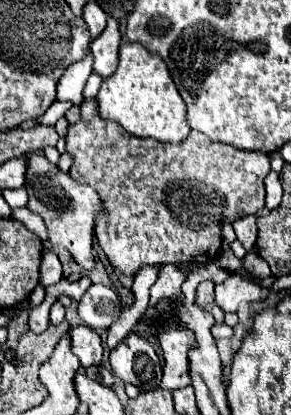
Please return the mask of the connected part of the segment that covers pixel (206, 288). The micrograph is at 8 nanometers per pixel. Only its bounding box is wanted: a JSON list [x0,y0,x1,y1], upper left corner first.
[195,280,223,322]

